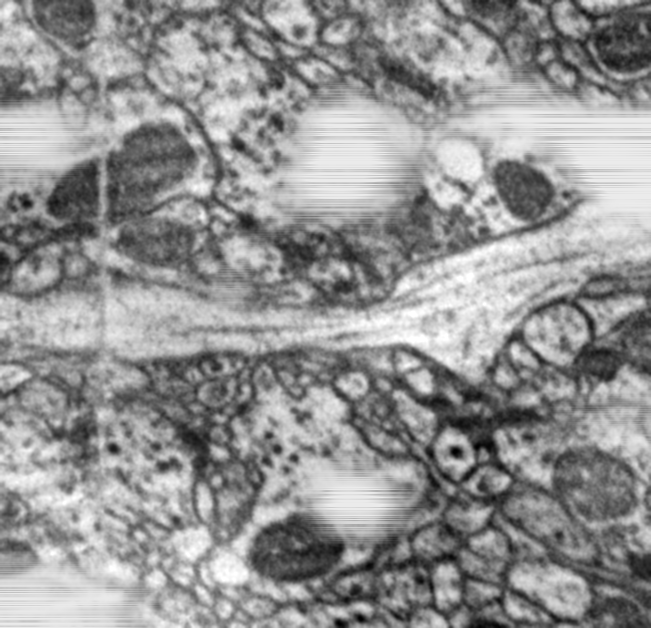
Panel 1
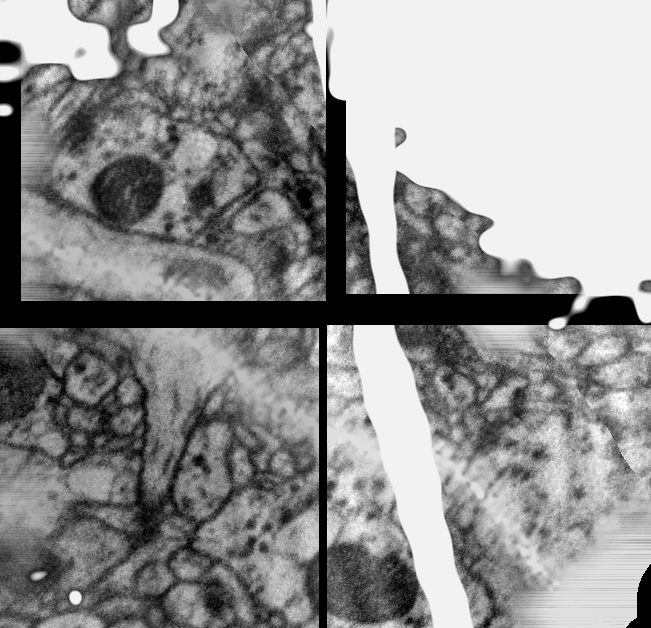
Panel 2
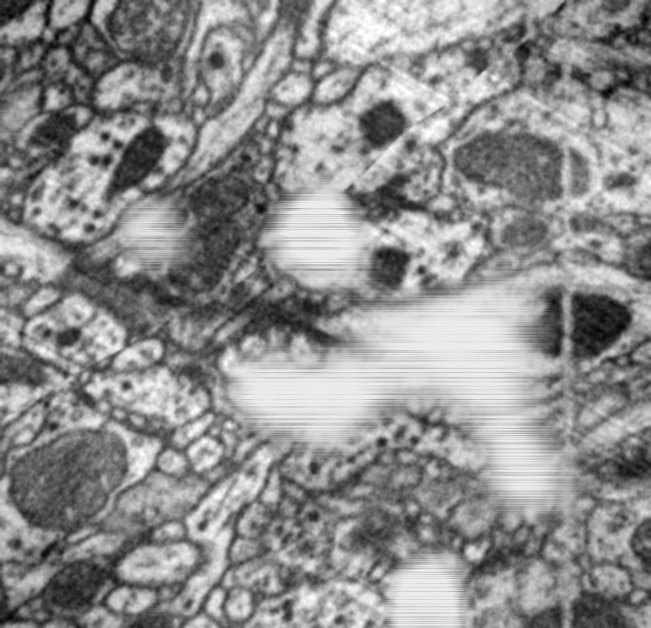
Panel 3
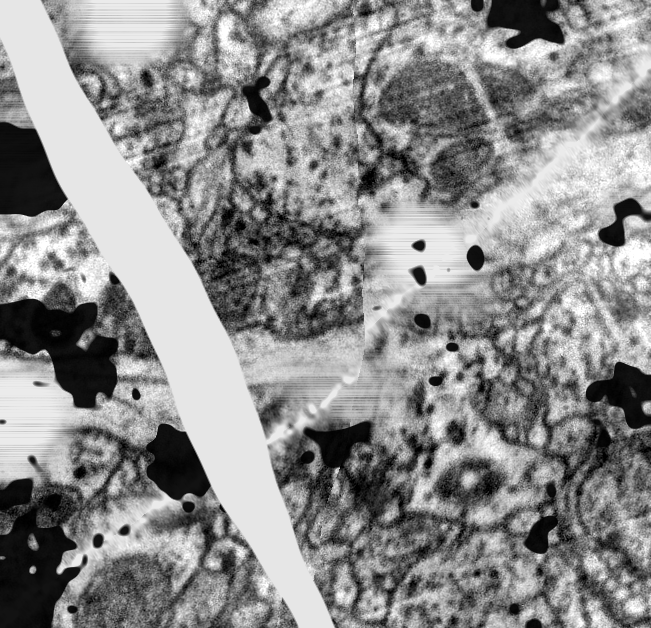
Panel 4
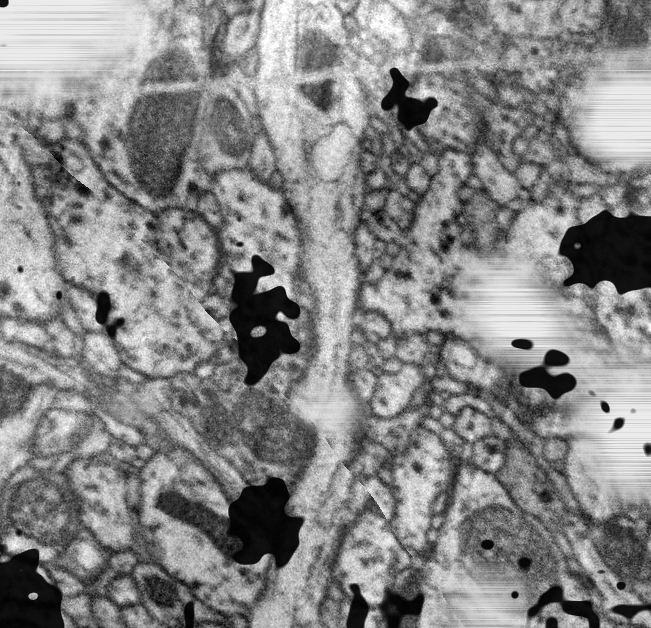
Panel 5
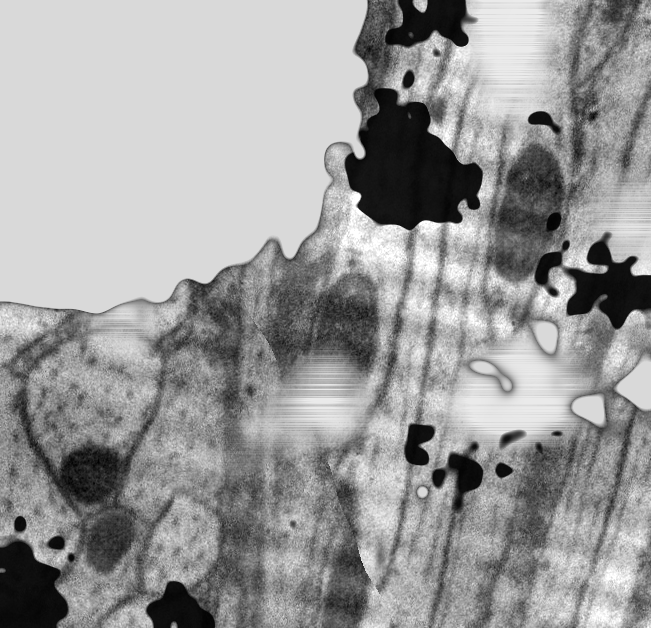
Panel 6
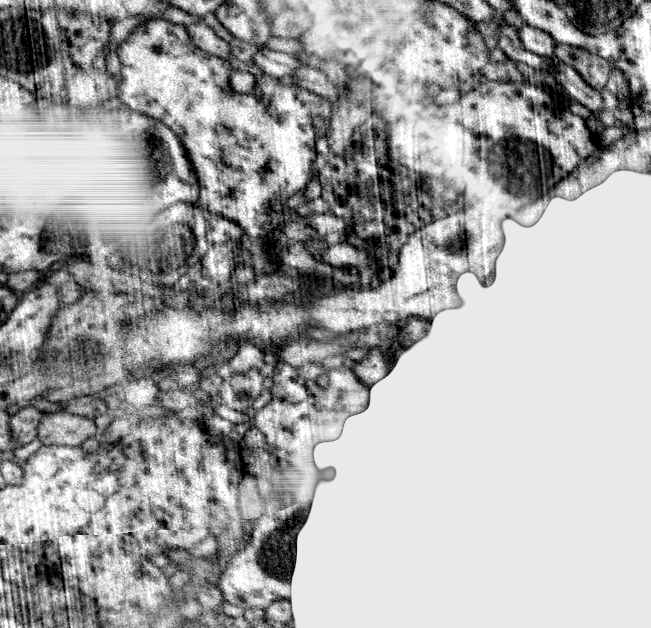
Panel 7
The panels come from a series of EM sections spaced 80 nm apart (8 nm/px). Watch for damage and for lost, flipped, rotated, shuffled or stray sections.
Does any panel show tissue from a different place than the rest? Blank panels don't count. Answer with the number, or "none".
6

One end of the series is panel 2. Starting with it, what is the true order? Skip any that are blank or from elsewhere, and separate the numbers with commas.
2, 7, 1, 4, 5, 3

